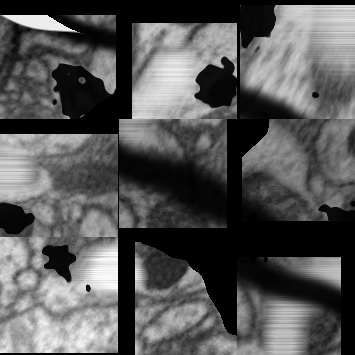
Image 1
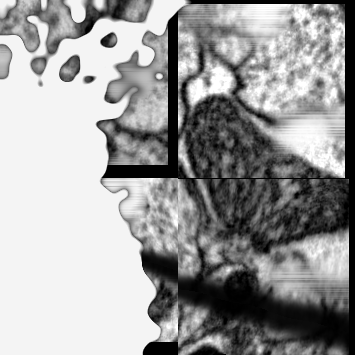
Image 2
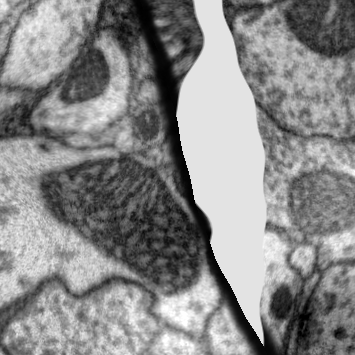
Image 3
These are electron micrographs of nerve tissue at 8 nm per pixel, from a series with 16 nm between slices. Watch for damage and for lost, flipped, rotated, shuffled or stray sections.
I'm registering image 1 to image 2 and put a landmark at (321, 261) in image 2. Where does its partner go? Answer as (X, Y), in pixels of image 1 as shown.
(297, 164)

